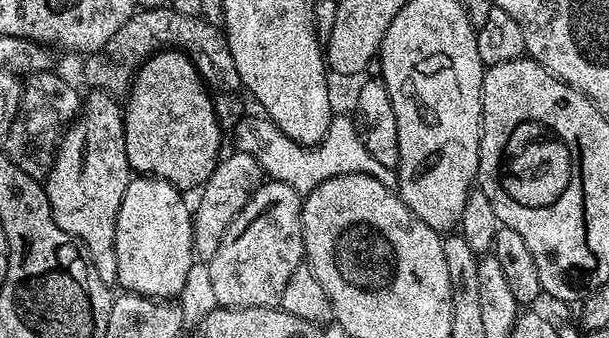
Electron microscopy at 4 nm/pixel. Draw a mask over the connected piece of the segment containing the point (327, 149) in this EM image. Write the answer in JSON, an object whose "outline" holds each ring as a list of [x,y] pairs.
{"outline":[[[336,114],[328,127],[328,133],[317,146],[301,146],[279,131],[272,120],[264,115],[240,116],[233,129],[234,150],[251,155],[259,163],[262,172],[270,179],[287,183],[297,193],[307,195],[327,179],[347,174],[367,174],[379,179],[379,183],[394,190],[397,185],[397,172],[386,167],[367,153],[359,140],[357,128],[348,115]]]}

